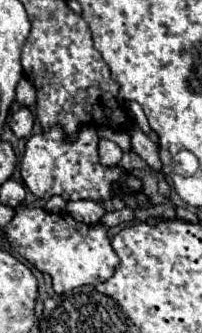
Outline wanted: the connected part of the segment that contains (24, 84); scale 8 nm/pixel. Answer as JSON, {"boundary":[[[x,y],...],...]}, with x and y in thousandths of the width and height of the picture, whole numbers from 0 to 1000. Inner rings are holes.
{"boundary":[[[109,234],[79,258],[79,306],[99,318],[129,318],[129,324],[158,324],[178,306],[178,270],[129,234]]]}

